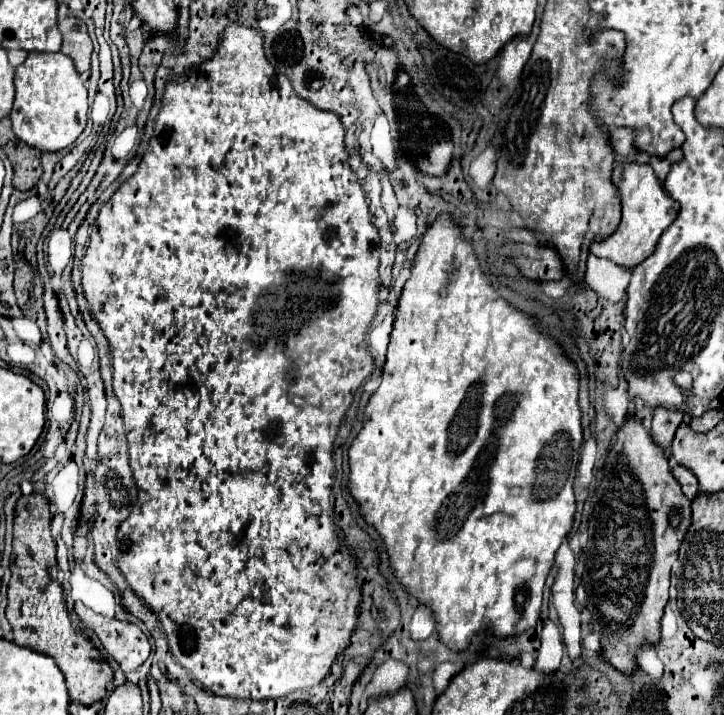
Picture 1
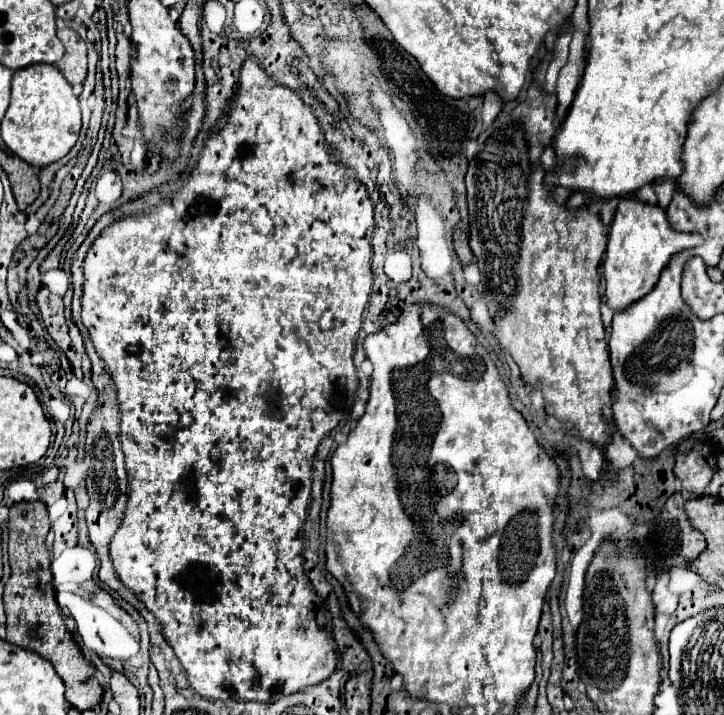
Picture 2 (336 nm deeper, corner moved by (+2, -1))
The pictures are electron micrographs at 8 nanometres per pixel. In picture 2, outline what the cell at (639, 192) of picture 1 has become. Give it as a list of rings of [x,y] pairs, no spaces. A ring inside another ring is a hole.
[[[635,197],[619,199],[619,205],[609,229],[609,243],[603,259],[603,275],[607,281],[607,289],[605,289],[607,305],[613,311],[621,311],[629,303],[647,295],[651,287],[657,283],[661,269],[669,263],[671,255],[683,249],[697,247],[701,245],[701,241],[703,239],[699,233],[675,231],[663,207],[643,203]]]

